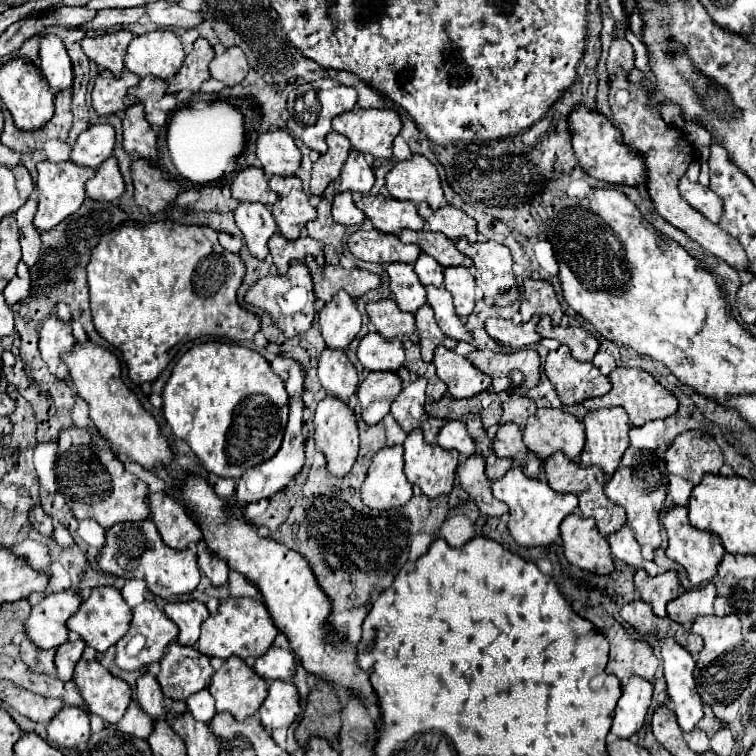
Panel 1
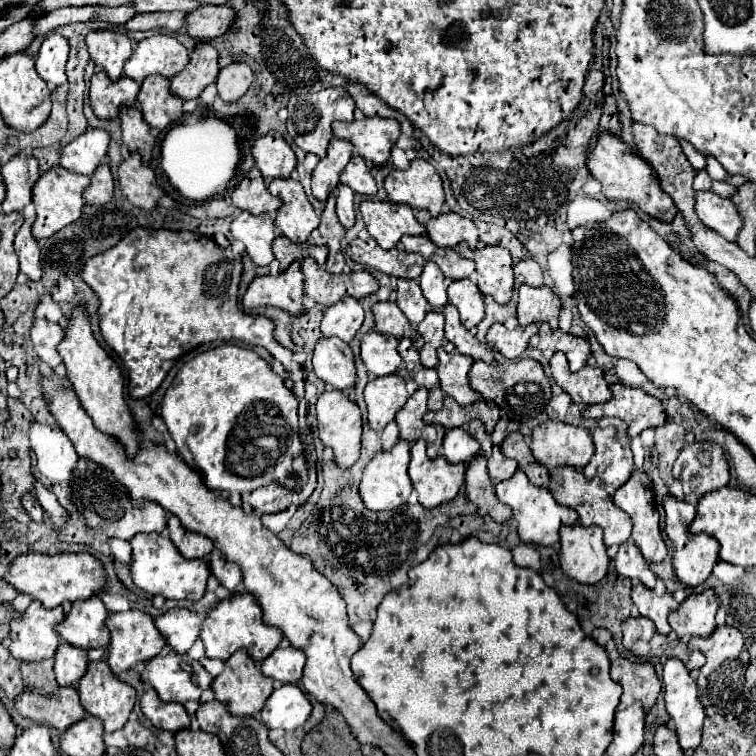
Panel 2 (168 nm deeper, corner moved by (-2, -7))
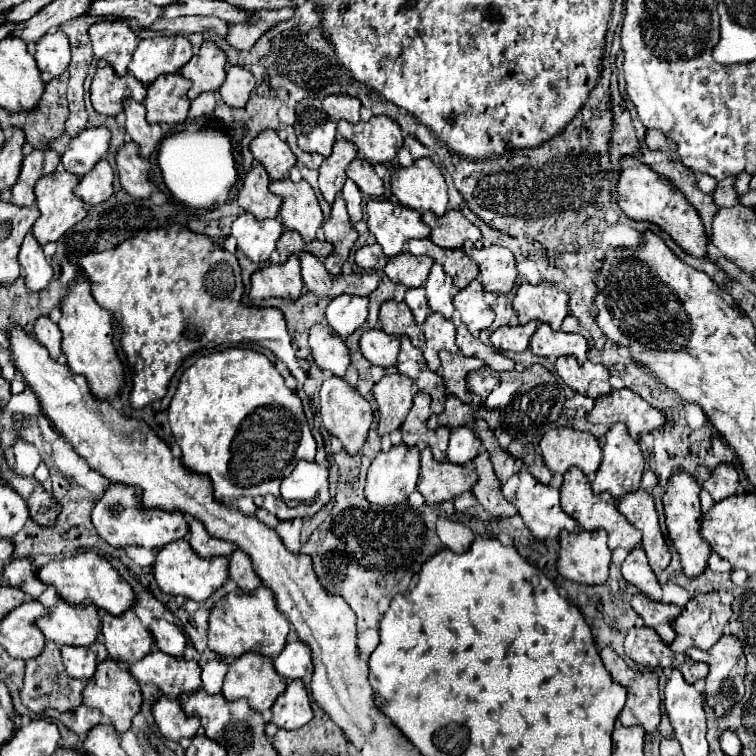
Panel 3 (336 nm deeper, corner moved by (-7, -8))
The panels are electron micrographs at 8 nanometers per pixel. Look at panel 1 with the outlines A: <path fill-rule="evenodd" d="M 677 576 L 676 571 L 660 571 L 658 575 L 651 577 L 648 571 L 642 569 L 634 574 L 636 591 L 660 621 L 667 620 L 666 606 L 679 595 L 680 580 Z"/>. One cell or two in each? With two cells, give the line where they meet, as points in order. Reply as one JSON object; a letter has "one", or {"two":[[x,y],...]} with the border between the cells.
{"A":"one"}

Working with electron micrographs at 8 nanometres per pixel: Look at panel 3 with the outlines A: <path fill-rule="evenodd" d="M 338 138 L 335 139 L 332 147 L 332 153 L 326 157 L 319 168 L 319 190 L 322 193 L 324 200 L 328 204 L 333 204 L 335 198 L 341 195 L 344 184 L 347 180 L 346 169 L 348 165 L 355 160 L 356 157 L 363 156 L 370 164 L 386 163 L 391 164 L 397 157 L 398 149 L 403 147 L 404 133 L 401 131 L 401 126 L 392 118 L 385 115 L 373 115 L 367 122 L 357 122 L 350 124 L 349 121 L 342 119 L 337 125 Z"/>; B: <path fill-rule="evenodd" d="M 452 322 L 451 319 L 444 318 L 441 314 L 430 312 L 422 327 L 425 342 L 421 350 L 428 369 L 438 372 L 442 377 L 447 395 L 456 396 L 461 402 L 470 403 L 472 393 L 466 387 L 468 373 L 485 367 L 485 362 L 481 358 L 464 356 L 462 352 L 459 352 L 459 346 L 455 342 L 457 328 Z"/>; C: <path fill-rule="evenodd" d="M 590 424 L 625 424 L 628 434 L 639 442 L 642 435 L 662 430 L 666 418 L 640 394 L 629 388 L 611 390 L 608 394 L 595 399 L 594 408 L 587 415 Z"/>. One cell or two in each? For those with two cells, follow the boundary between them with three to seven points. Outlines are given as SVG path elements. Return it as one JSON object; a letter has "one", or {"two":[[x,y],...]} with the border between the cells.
{"A":{"two":[[338,138],[347,139],[359,154]]},"B":{"two":[[458,351],[442,350],[438,354],[440,361],[438,371]]},"C":"one"}

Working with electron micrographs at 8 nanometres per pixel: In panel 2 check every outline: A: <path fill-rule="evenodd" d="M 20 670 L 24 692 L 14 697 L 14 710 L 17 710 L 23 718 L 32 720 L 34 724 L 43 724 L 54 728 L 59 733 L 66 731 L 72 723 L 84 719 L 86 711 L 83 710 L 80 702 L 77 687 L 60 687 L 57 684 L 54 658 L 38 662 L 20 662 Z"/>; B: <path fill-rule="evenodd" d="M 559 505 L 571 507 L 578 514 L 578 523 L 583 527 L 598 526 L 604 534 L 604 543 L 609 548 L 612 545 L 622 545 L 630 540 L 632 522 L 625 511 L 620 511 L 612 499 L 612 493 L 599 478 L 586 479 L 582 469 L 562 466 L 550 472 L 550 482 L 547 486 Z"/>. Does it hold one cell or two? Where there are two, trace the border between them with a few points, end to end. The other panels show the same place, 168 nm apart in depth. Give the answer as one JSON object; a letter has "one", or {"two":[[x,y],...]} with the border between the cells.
{"A":{"two":[[59,687],[46,696],[24,690]]},"B":"one"}

